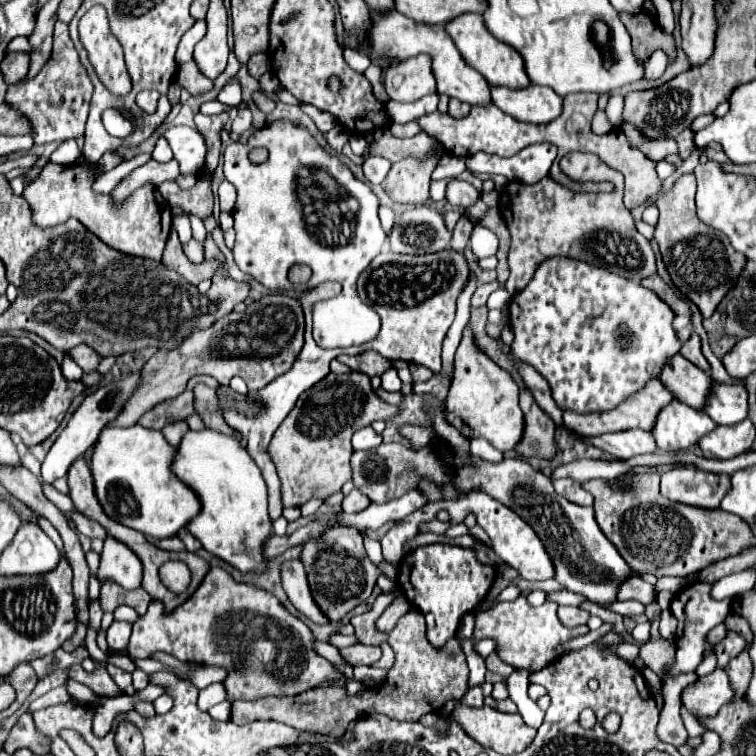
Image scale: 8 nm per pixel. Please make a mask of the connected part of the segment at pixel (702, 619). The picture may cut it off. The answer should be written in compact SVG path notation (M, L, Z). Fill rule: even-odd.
M695 581L693 585L687 585L685 589L681 589L673 601L671 601L671 613L677 617L679 627L677 627L677 645L675 654L675 663L669 669L671 675L678 675L681 671L695 671L699 667L699 663L703 661L703 657L707 653L713 653L713 645L707 639L707 633L721 621L725 621L725 617L731 613L733 609L733 599L723 599L717 601L711 597L711 583L707 581Z

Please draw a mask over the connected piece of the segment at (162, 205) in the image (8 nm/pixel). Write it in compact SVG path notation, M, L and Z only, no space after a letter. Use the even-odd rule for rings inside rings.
M47 163L41 171L41 175L27 185L23 197L27 199L29 207L31 207L31 219L33 225L37 227L55 227L59 223L65 223L67 219L79 219L91 233L95 233L103 243L107 243L109 247L117 249L119 253L131 255L131 257L143 257L143 259L155 259L161 261L163 249L165 249L165 241L169 237L171 231L171 213L169 213L169 205L167 201L161 197L159 191L155 191L153 185L145 185L141 189L137 189L121 207L113 207L109 195L97 195L91 191L91 183L93 177L87 177L87 169L79 169L79 165L55 165L55 163Z

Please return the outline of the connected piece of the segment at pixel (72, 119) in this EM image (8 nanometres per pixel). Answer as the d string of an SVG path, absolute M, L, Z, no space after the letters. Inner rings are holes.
M63 21L55 23L53 53L41 71L43 71L43 77L35 77L25 85L9 87L7 101L13 103L21 113L25 113L31 119L35 145L45 145L51 141L63 143L67 139L83 137L93 89L91 89L91 81L87 77L87 71L79 63L79 55L69 37L67 23L63 23ZM45 71L49 77L45 77Z

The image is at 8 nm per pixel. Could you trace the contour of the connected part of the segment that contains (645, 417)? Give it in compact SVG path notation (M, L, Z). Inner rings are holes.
M651 381L651 385L645 385L639 393L635 393L635 397L629 397L627 401L623 401L623 405L619 405L617 409L613 411L607 411L607 413L587 413L587 415L577 415L577 413L571 413L571 411L565 411L563 413L563 423L573 429L575 433L583 435L583 437L597 437L597 435L603 435L603 433L617 433L617 431L627 431L627 429L643 429L643 431L651 431L655 421L657 421L657 415L659 411L669 405L673 401L673 395L671 391L659 381Z

